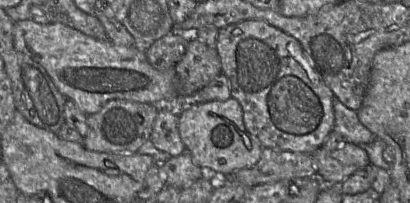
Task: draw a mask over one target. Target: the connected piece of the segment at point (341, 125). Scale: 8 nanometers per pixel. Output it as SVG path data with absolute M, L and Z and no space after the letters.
M336 96L333 98L334 129L343 138L356 145L371 143L376 137L360 121L357 111L346 107Z

